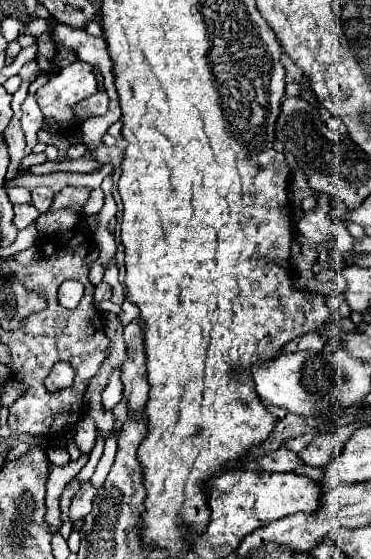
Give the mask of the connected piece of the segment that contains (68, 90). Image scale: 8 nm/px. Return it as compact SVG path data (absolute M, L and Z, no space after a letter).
M72 62L68 64L66 68L60 68L58 72L52 72L50 74L50 80L36 92L36 102L44 114L44 118L54 118L56 122L74 122L74 108L80 100L92 96L98 92L98 86L96 86L96 76L92 74L92 66L88 62Z

